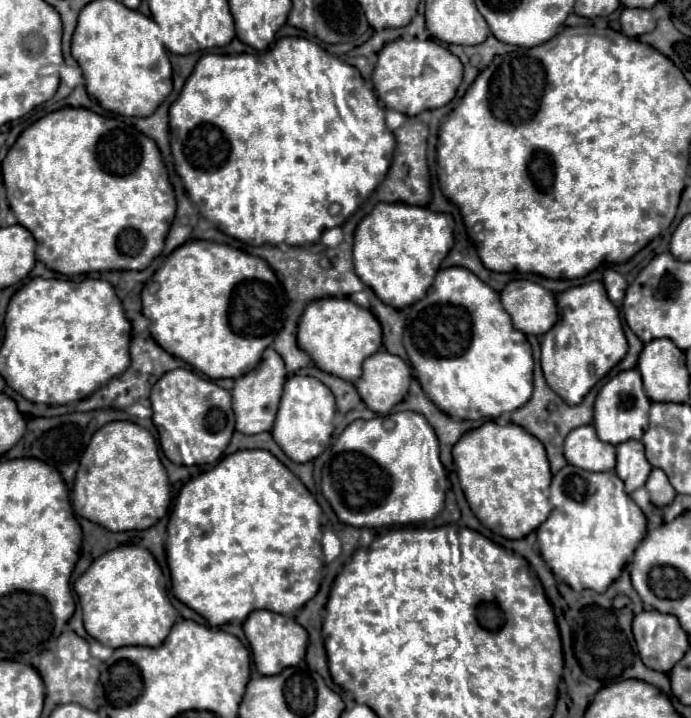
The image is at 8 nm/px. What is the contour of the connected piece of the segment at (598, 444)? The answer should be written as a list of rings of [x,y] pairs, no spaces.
[[[591,424],[571,430],[565,438],[565,458],[569,464],[591,472],[609,472],[615,468],[615,446],[601,442]]]

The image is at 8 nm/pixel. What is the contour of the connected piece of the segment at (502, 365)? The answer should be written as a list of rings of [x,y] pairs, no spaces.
[[[453,266],[439,270],[425,298],[409,308],[403,346],[423,392],[449,416],[459,416],[463,420],[495,420],[503,412],[521,408],[533,394],[533,356],[525,334],[513,328],[511,316],[499,302],[499,294],[467,268]]]

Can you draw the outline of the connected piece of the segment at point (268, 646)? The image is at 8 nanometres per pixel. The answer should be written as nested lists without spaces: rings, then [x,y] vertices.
[[[255,610],[247,616],[243,630],[245,630],[245,636],[247,636],[251,652],[253,652],[255,668],[265,676],[279,674],[279,670],[283,670],[287,666],[297,666],[305,658],[307,632],[291,616],[275,614],[275,612],[269,612],[269,610]]]

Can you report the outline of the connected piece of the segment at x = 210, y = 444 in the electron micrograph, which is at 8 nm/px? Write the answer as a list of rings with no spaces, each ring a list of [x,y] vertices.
[[[185,368],[171,370],[157,380],[151,390],[151,408],[161,450],[173,464],[192,466],[217,462],[235,432],[231,394],[213,380]]]

